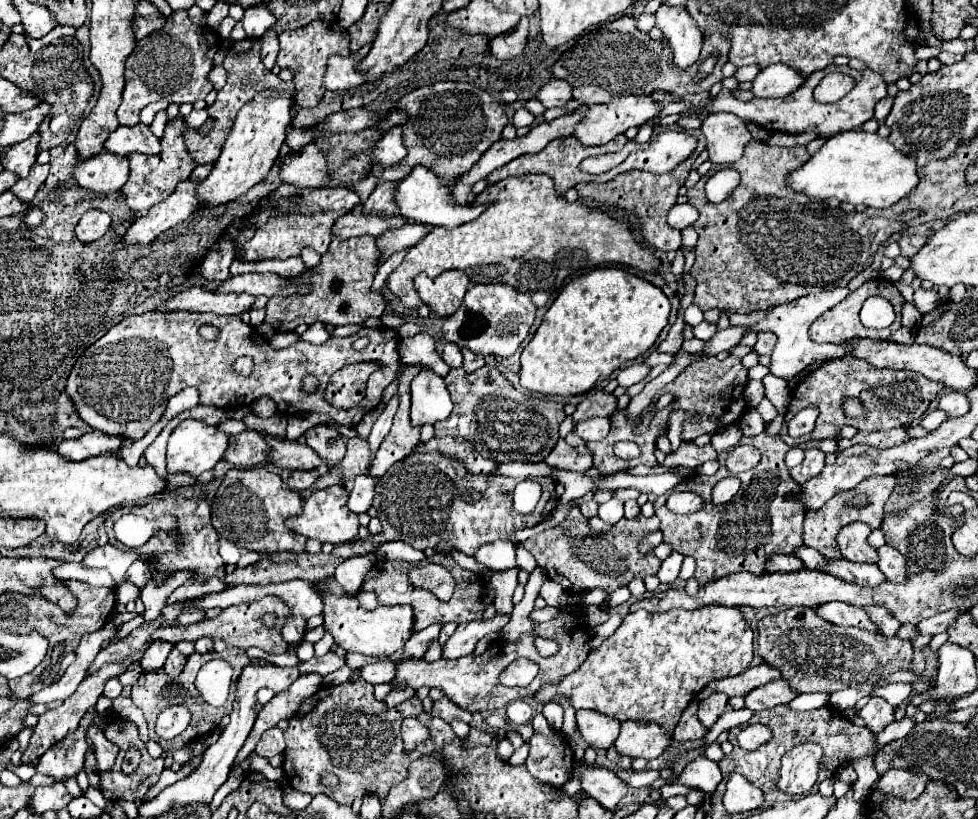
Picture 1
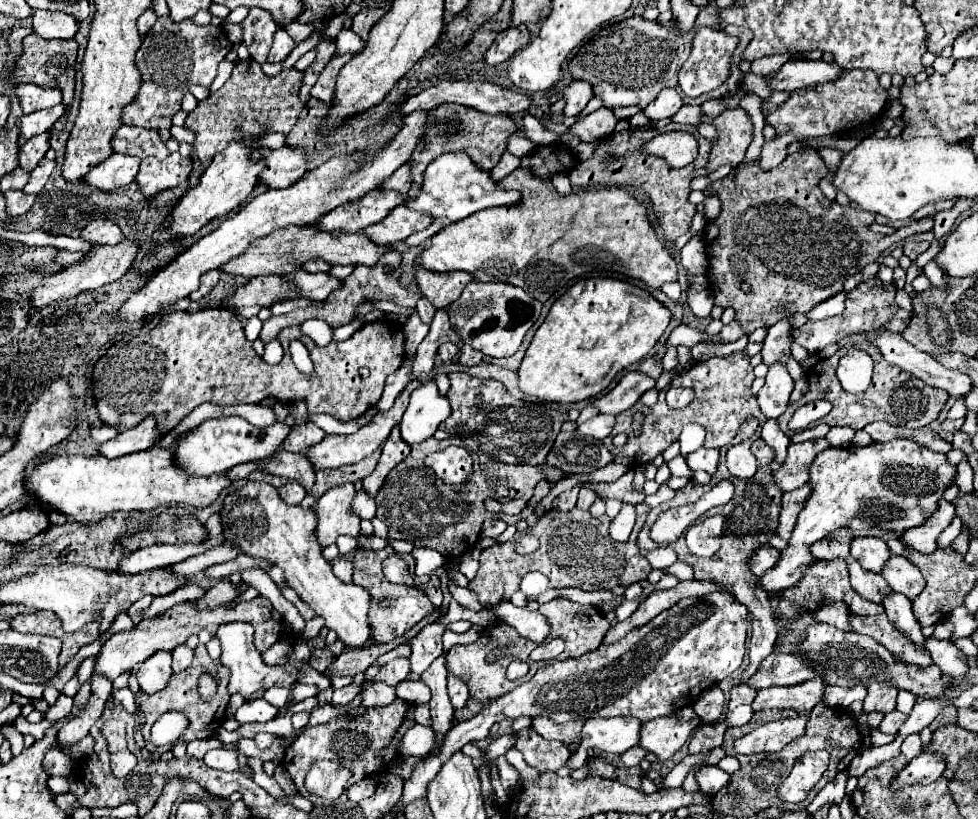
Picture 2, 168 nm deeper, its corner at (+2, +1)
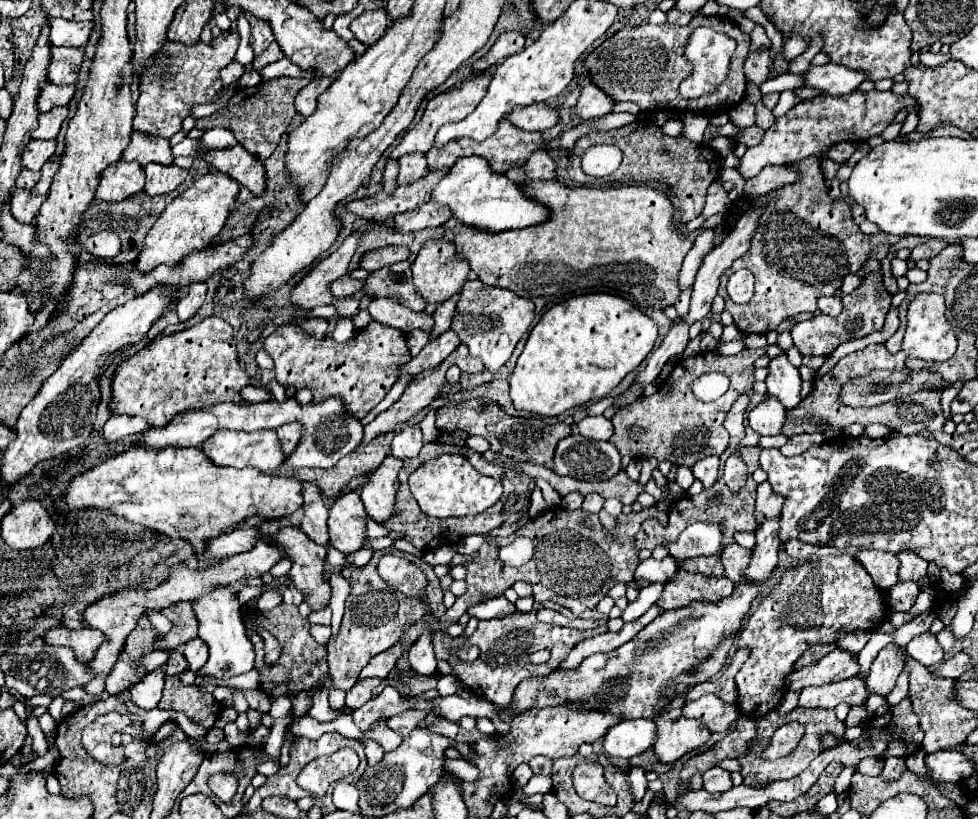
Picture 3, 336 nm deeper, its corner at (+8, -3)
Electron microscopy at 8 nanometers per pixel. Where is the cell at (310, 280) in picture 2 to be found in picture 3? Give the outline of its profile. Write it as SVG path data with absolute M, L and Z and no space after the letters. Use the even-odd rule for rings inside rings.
M342 276L342 278L338 278L338 280L334 280L334 282L330 284L330 294L332 294L334 298L348 298L348 296L352 296L354 292L358 292L360 286L362 286L360 280L352 280L350 276Z

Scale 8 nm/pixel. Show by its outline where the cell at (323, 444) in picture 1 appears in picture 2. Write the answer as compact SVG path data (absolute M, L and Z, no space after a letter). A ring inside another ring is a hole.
M314 422L296 424L286 436L286 442L282 444L282 448L288 452L304 452L306 448L318 444L324 436L326 436L324 430L320 430Z

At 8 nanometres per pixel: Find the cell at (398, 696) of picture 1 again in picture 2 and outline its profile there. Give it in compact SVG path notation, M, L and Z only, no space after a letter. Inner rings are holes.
M376 682L372 686L362 688L362 706L386 706L392 704L396 700L394 688L390 688L388 684Z

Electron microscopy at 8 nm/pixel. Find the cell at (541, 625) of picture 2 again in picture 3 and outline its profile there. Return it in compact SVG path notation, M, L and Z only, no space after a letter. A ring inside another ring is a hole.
M504 596L494 598L494 600L484 600L468 610L468 614L476 616L478 620L502 620L514 612L516 612L516 606L508 602Z

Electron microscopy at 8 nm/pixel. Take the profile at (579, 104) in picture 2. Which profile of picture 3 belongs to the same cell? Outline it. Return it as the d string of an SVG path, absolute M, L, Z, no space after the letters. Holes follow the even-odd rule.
M590 82L590 84L582 86L580 98L578 98L578 102L576 102L576 106L572 110L574 110L574 114L578 118L590 120L590 118L596 118L596 116L612 112L612 106L614 106L614 100L608 98L600 88L596 88Z

